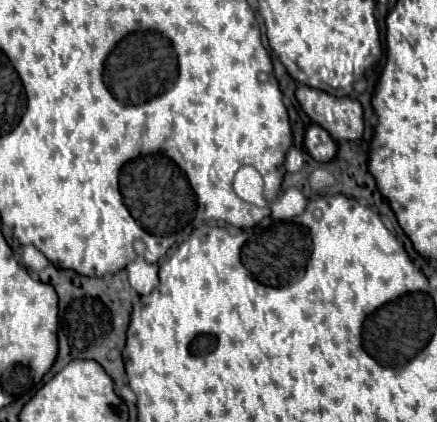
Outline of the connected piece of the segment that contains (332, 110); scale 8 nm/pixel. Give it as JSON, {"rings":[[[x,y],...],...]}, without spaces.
{"rings":[[[298,86],[296,98],[302,104],[304,112],[316,124],[326,128],[334,140],[342,142],[362,138],[364,112],[358,100],[338,98],[310,86]]]}

